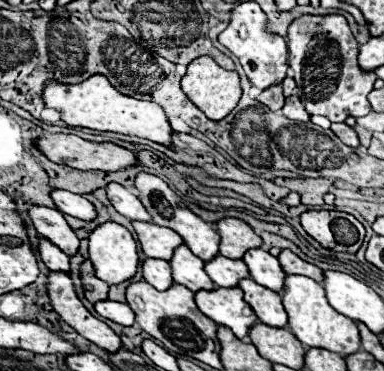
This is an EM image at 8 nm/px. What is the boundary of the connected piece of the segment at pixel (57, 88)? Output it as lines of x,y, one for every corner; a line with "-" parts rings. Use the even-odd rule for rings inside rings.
92,74
92,78
86,78
84,82
78,84
62,84
62,82
48,82
44,84
42,100
46,108
54,108
60,112
62,120
68,126
84,126
92,130
110,130
110,132
120,132
120,134
130,134
130,136
140,136
146,140
154,140
160,144
170,146
170,124
166,120
164,110
146,100
138,100
134,96
126,96
118,92
106,76
102,74

